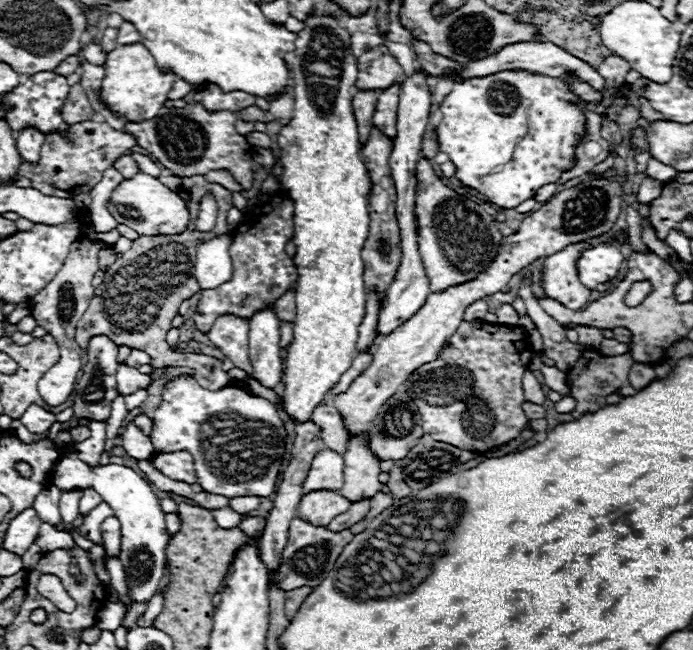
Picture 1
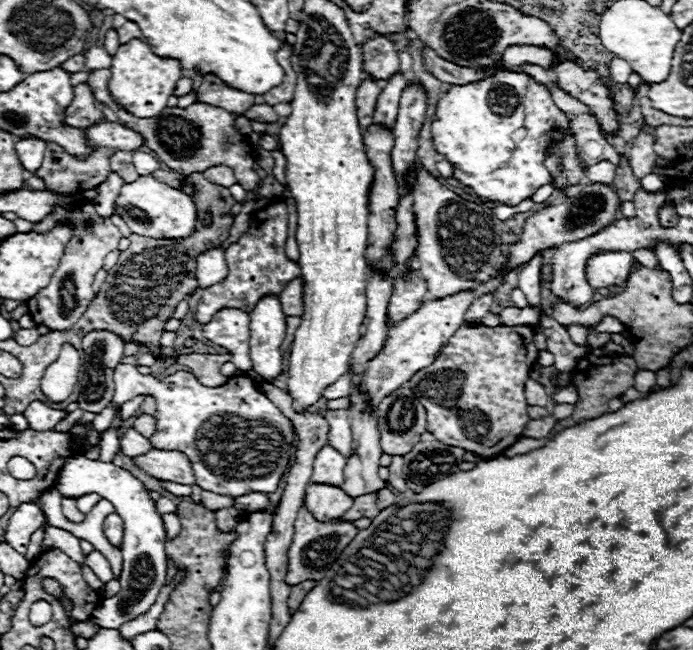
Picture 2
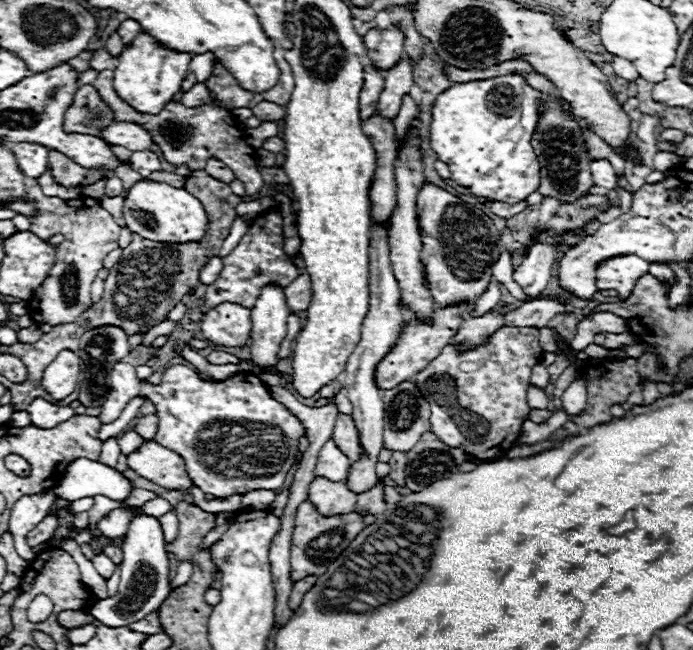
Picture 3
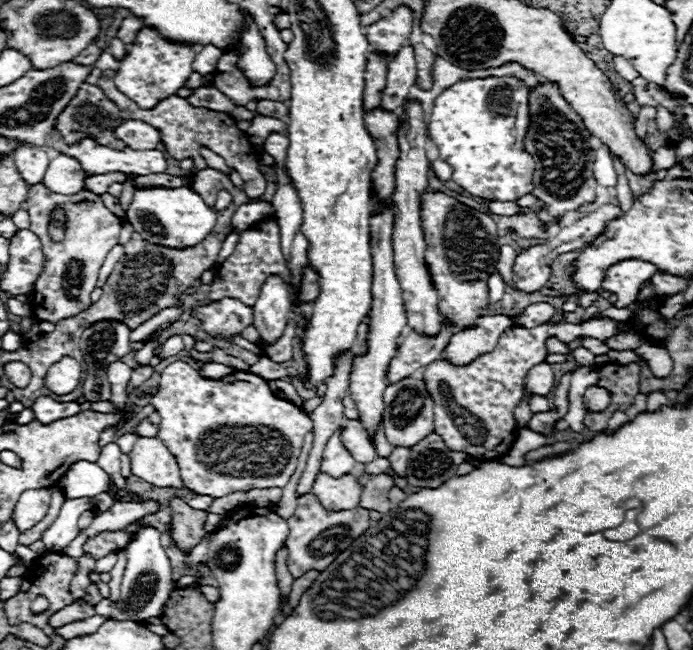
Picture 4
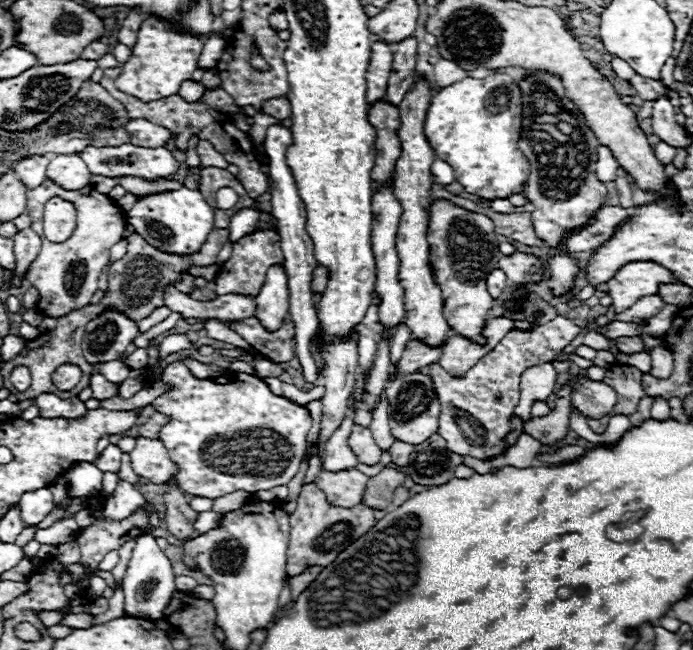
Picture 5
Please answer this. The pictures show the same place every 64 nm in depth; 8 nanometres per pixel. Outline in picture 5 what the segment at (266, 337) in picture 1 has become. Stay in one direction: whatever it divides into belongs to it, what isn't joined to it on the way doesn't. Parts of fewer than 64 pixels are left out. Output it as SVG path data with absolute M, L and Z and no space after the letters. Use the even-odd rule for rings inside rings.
M270 266L266 282L256 296L256 316L268 330L280 328L288 316L288 276L284 266Z

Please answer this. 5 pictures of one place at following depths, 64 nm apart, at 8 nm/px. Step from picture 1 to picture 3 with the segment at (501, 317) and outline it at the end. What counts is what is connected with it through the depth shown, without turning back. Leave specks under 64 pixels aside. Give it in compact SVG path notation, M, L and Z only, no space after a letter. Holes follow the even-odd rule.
M534 300L534 302L526 302L524 306L512 310L506 314L506 326L536 326L536 328L544 328L548 326L550 318L554 318L556 314L569 313L566 306L556 304L552 300Z

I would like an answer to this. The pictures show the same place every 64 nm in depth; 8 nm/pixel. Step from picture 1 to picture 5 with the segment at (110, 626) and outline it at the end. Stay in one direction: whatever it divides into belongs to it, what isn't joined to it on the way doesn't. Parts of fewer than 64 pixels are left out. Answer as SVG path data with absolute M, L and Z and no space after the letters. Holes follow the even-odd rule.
M76 462L72 470L66 470L64 478L68 482L68 494L72 498L92 496L102 490L102 472L92 462ZM144 534L138 538L136 548L132 552L132 558L130 558L130 564L128 564L128 570L126 570L124 580L122 580L122 588L124 588L126 616L152 618L152 620L164 618L164 610L166 610L168 602L172 600L172 594L176 592L176 584L174 584L172 564L166 558L166 554L158 548L154 536Z

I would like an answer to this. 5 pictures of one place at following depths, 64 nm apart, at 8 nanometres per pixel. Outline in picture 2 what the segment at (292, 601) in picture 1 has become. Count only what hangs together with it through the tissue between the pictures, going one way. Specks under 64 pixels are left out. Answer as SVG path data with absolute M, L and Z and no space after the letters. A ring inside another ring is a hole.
M300 582L300 586L292 586L292 592L290 592L290 596L288 596L288 608L292 610L292 614L300 608L304 596L314 588L314 584L316 584L316 582Z

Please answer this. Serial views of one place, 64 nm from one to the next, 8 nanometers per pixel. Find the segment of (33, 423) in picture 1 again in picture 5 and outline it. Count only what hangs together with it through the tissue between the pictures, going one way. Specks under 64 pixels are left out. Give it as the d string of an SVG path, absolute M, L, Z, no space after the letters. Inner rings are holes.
M40 394L36 398L36 406L40 408L42 418L82 418L88 412L86 404L78 398L58 398L56 394Z

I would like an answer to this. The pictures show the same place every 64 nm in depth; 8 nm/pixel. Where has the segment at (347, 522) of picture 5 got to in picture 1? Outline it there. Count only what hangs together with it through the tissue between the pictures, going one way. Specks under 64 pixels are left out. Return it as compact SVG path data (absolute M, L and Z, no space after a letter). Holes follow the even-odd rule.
M294 518L290 524L290 538L288 544L282 552L282 566L278 572L278 582L280 588L284 590L294 590L300 586L312 586L316 588L330 570L334 570L334 562L340 556L340 552L344 550L344 546L354 538L354 534L350 530L340 530L340 532L332 532L324 526L312 526L310 522L302 520L302 518Z

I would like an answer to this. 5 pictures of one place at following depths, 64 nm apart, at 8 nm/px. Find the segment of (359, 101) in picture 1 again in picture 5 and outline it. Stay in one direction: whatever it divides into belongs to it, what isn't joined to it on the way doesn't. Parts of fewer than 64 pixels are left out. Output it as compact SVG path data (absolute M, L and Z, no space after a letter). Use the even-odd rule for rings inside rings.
M384 40L372 44L372 62L368 66L368 102L374 104L386 94L390 70L392 70L392 46Z

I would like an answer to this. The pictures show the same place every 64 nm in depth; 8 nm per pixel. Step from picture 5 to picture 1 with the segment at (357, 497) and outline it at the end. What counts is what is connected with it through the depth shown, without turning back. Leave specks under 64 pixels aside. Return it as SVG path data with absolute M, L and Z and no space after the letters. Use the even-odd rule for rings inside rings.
M314 490L302 496L298 506L298 516L306 518L316 526L328 526L332 518L344 514L352 502L342 498L332 490Z

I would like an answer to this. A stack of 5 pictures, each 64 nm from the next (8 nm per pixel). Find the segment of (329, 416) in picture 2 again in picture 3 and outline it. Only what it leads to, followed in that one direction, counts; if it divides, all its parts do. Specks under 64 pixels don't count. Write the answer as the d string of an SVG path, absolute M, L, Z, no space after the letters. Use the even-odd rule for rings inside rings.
M340 414L340 416L338 416L338 420L336 420L336 430L334 430L332 438L334 438L334 442L338 444L338 448L340 448L350 460L362 458L362 444L360 444L360 438L358 438L358 430L356 430L354 420L352 420L348 414Z

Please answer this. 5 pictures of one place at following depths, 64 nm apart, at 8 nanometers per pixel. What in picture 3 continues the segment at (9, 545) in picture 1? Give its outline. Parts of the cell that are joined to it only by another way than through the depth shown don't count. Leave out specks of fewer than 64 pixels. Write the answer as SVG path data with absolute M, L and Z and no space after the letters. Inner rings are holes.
M44 490L40 494L30 494L20 498L10 514L10 530L14 536L14 548L20 554L20 558L32 562L36 554L26 544L26 534L48 516L48 510L52 506L52 500L56 498L54 490Z

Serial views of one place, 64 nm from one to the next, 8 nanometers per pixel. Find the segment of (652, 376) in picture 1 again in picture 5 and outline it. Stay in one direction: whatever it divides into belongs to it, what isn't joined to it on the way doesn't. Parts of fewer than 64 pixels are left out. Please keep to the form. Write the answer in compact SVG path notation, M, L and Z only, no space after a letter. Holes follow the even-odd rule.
M660 397L654 398L654 406L652 406L652 418L654 420L668 420L670 418L670 408L668 408L668 400Z

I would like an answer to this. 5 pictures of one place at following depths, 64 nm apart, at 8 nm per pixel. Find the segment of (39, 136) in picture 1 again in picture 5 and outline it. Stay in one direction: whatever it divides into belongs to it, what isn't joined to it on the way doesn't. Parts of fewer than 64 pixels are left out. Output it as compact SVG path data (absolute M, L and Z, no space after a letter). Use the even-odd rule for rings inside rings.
M28 156L14 164L16 176L20 178L20 182L24 182L28 190L34 190L46 180L46 168L48 168L46 156Z

